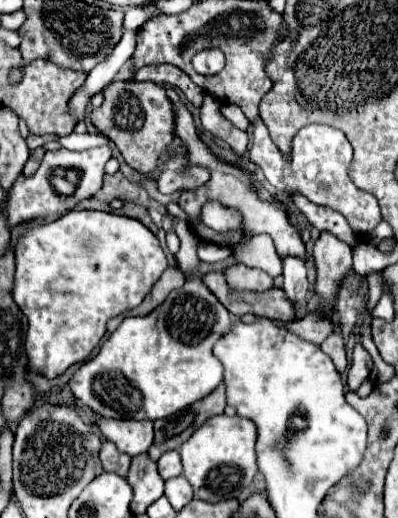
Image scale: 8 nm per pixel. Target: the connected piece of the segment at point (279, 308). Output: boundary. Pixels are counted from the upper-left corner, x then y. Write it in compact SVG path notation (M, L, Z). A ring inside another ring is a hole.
M207 272L203 276L203 282L217 296L217 300L235 316L255 314L281 322L297 320L295 304L291 304L291 300L285 298L285 292L279 288L271 288L267 292L233 292L227 288L223 272Z

